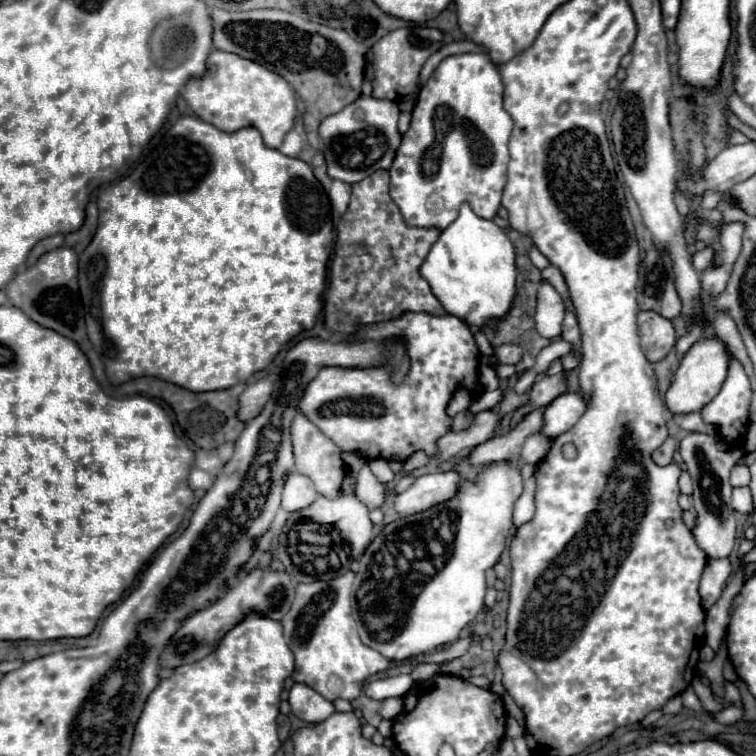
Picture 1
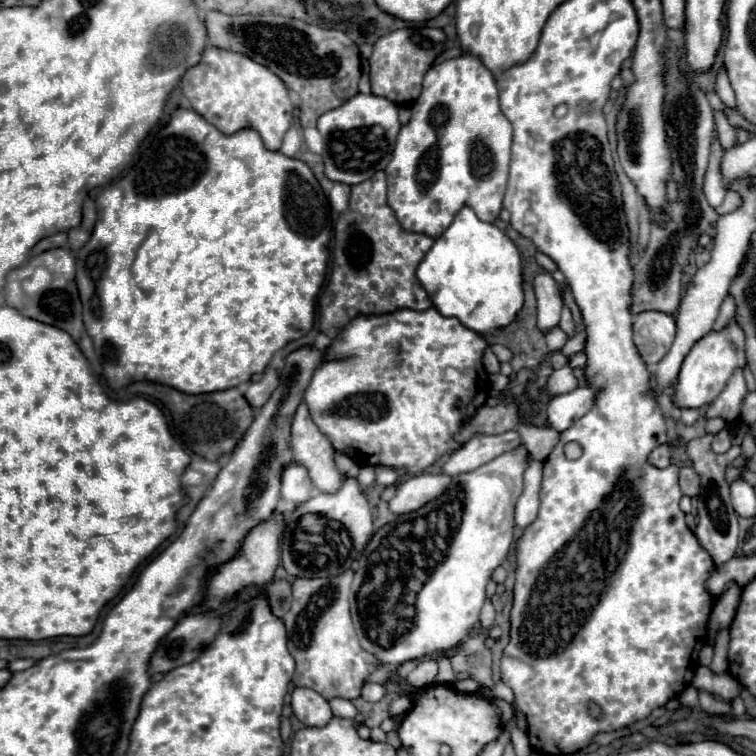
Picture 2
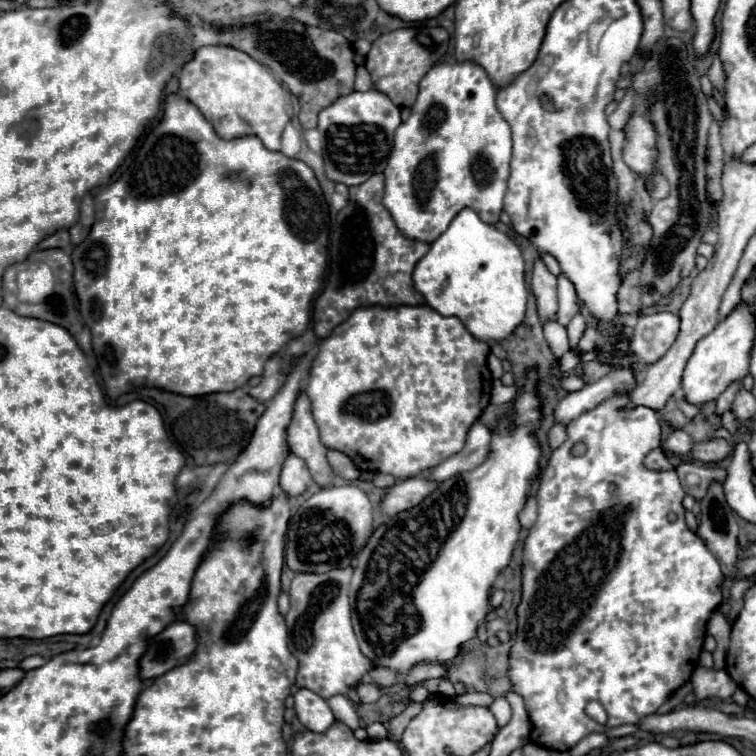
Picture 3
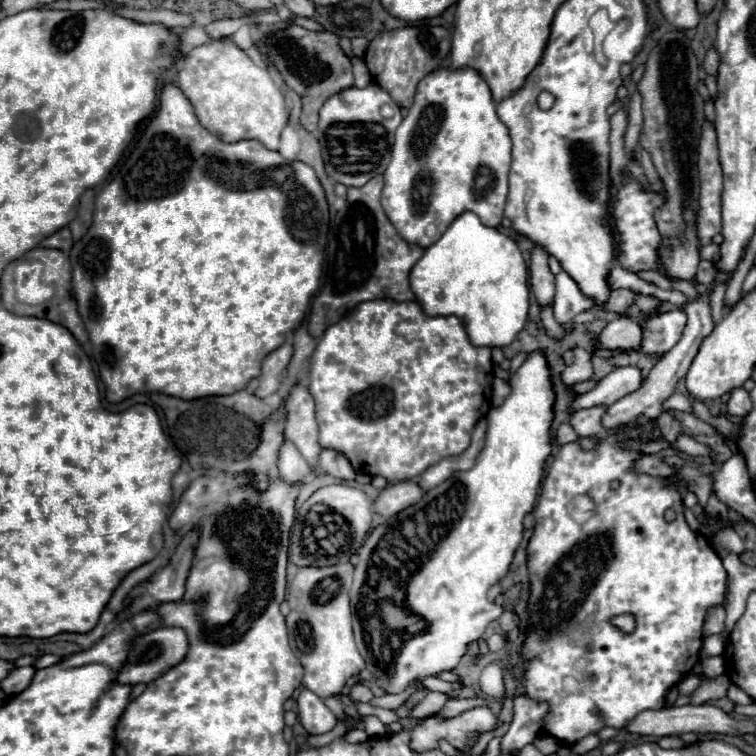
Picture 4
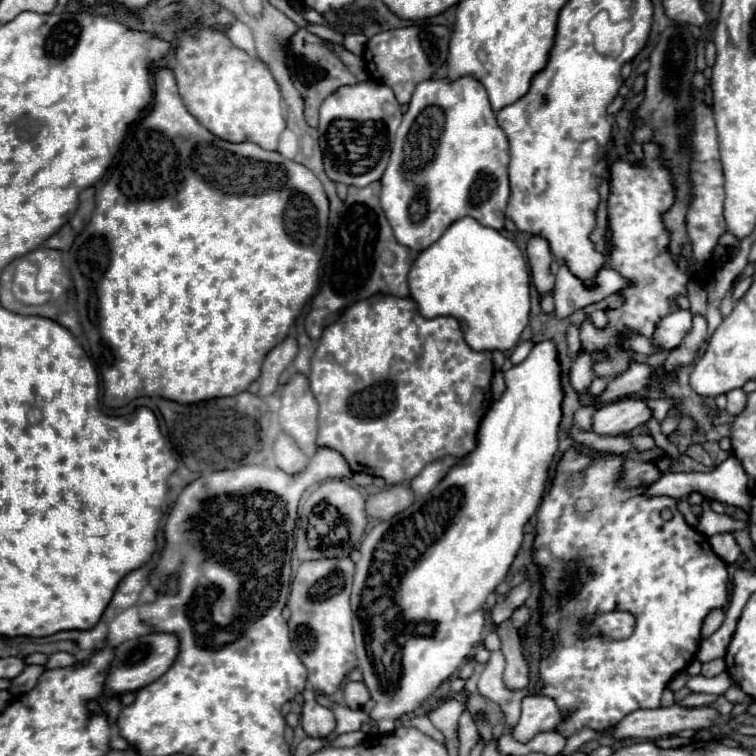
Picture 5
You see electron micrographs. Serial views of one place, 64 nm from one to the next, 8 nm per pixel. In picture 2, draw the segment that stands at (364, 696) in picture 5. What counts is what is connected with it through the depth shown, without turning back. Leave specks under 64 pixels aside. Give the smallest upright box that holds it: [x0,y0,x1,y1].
[362,682,384,702]

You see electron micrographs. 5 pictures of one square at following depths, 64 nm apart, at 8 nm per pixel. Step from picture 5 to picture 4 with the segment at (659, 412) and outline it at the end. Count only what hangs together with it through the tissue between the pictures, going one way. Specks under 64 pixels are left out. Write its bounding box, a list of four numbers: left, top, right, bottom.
[662,394,692,412]

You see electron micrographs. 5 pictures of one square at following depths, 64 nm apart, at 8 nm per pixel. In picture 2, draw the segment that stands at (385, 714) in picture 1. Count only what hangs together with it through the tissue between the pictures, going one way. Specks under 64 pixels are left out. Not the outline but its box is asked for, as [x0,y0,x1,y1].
[390,694,412,716]

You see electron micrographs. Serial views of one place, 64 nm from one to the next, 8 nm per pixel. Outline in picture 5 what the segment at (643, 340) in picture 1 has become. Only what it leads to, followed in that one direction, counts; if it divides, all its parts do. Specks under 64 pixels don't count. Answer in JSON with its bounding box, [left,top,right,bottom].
[652,310,692,350]

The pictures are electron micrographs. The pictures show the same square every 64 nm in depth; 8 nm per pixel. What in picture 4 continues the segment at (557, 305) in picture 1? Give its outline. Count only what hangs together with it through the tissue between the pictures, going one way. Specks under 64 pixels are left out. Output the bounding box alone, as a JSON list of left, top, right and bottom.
[530,246,554,306]

